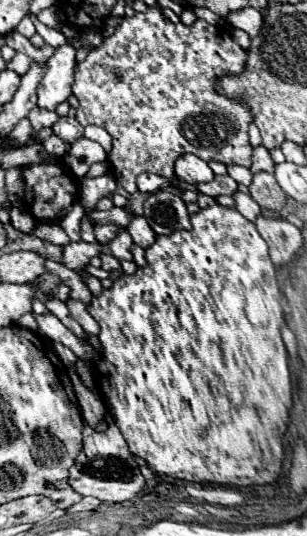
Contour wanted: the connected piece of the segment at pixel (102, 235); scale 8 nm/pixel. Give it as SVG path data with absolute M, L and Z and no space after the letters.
M108 224L108 226L96 226L94 228L94 234L96 234L96 240L100 242L100 244L108 244L114 236L116 236L116 232L118 232L120 228L118 226L112 226L112 224Z

